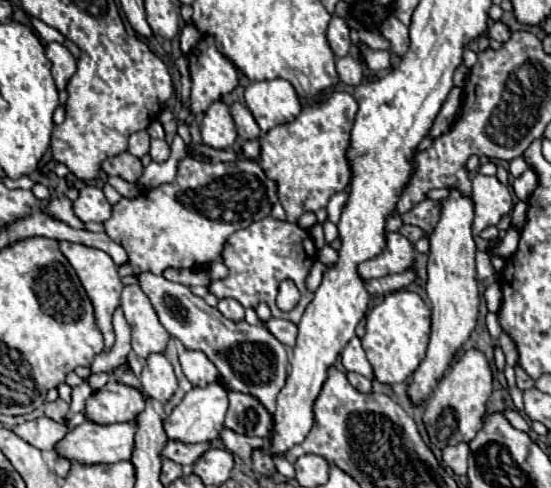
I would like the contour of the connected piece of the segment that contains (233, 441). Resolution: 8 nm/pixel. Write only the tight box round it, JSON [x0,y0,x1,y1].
[220,428,264,464]

